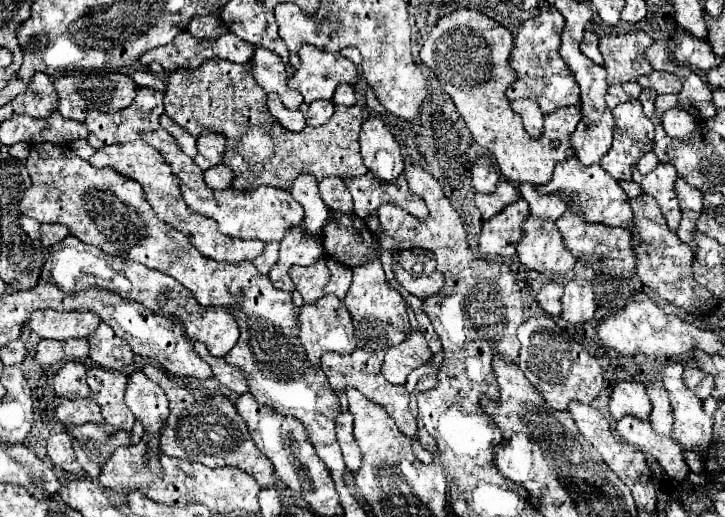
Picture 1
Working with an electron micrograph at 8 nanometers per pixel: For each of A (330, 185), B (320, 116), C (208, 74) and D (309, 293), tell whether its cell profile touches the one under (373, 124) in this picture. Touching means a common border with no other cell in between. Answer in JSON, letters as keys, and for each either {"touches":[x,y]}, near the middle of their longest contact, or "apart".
{"A":"apart","B":"apart","C":{"touches":[359,146]},"D":"apart"}

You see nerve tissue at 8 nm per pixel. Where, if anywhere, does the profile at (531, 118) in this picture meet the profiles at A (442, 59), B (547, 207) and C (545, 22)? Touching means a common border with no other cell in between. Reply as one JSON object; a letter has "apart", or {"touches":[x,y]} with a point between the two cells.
{"A":{"touches":[523,124]},"B":"apart","C":{"touches":[533,101]}}

